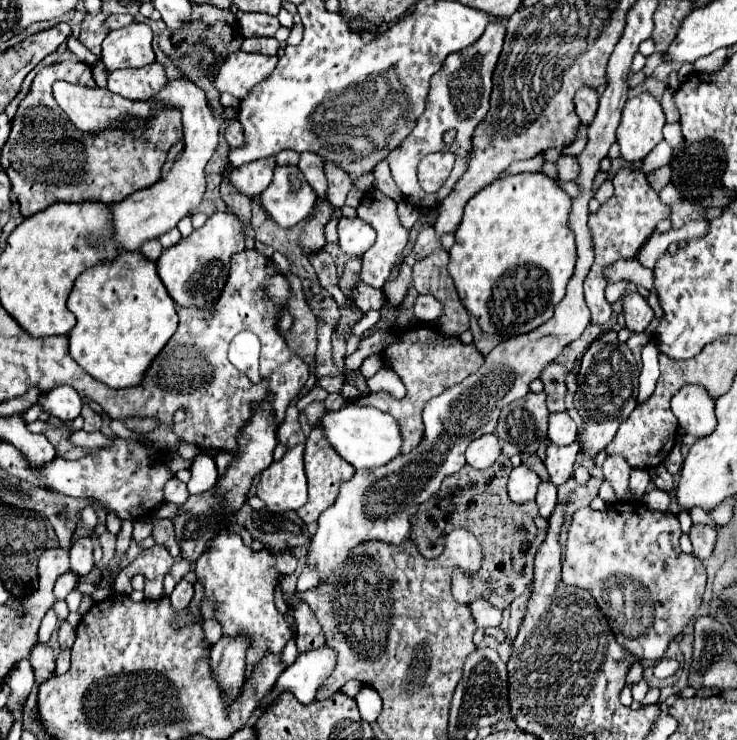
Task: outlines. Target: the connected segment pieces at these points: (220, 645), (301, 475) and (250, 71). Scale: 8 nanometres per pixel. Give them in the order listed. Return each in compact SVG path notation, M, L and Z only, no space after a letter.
M222 637L216 645L212 645L210 649L210 669L212 675L216 677L216 683L224 689L224 701L228 701L228 705L232 703L232 697L236 697L236 693L240 693L240 685L244 683L244 655L248 651L248 641L244 637Z
M298 443L290 447L280 461L274 461L260 473L256 493L270 511L280 513L286 509L300 509L306 503L308 493L302 453L304 445Z
M234 51L230 53L214 77L218 91L226 91L236 99L242 99L250 93L254 85L264 81L276 67L278 57L268 57L260 53Z

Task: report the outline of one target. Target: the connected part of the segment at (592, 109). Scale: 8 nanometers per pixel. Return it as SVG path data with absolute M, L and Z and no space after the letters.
M578 89L576 91L576 113L580 117L582 123L590 125L594 115L596 115L596 109L598 109L598 91L596 89Z

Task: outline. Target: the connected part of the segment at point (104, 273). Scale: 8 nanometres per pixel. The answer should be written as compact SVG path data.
M124 251L120 253L114 263L96 265L88 271L84 271L68 297L68 309L76 315L78 323L70 331L70 355L76 359L76 363L96 381L112 387L132 387L140 383L140 377L148 371L148 365L156 359L156 355L164 349L168 339L174 335L178 327L178 315L176 315L176 303L172 297L168 297L168 291L164 289L156 263L146 261L138 251Z

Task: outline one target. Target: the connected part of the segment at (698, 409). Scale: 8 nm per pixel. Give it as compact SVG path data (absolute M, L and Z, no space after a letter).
M684 385L672 397L672 411L688 435L706 437L716 427L714 399L704 385Z

